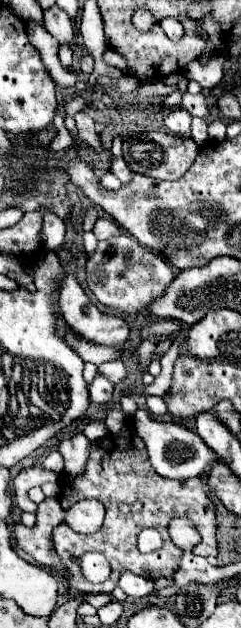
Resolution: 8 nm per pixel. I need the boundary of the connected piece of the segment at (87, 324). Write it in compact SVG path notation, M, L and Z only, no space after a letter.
M73 273L65 275L63 281L61 281L61 285L59 285L59 309L61 309L63 317L65 317L65 321L69 323L69 327L75 333L79 333L83 339L87 339L87 341L91 341L95 345L117 345L117 343L123 343L129 337L129 323L123 317L101 313L89 301L89 297L83 293L83 289L77 283L77 279L75 279Z

